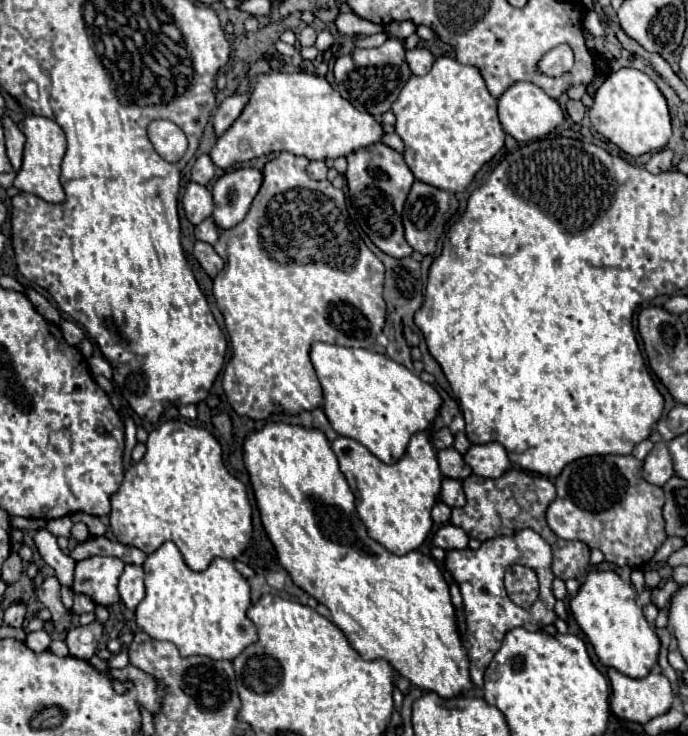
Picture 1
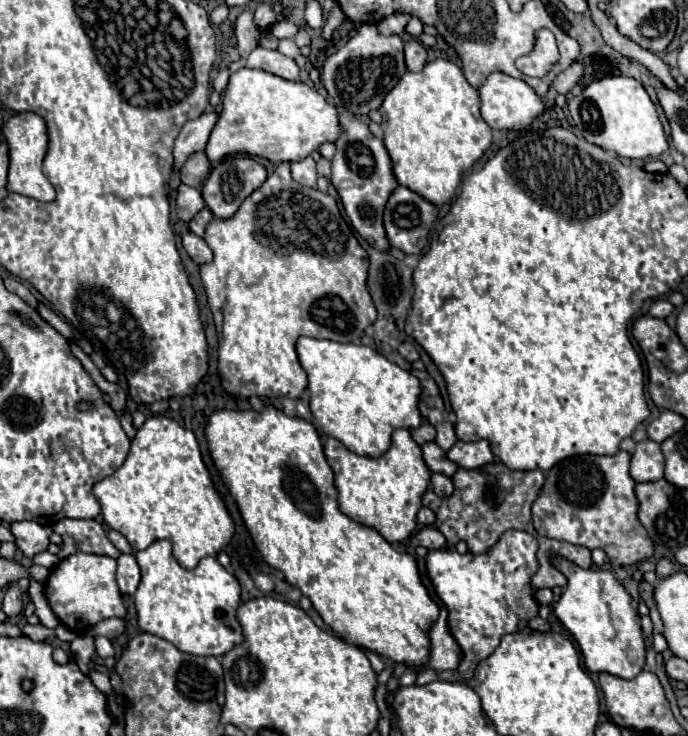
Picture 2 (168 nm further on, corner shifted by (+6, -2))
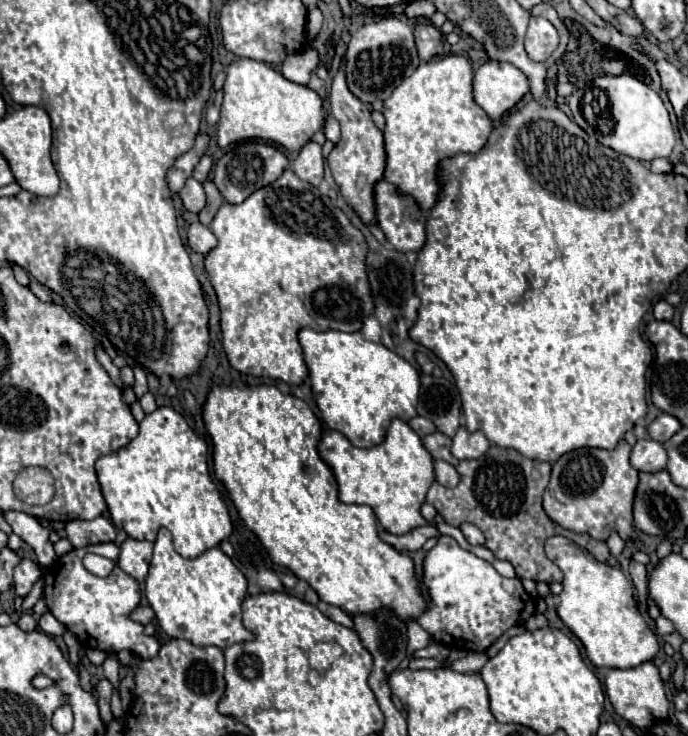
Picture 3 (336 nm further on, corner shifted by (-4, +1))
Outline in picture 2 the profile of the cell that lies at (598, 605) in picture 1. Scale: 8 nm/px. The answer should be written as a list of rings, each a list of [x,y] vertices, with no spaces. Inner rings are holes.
[[[554,555],[550,563],[566,577],[566,587],[554,605],[554,615],[576,639],[584,665],[588,671],[620,675],[622,679],[632,679],[644,669],[644,635],[640,627],[638,613],[630,607],[630,595],[614,579],[610,571],[604,569],[582,569],[576,563]]]

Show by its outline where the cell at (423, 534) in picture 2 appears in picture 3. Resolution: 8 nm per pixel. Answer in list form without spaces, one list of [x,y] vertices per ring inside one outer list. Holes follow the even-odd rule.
[[[426,524],[426,526],[414,528],[414,530],[410,530],[404,536],[394,536],[394,534],[386,532],[386,530],[380,530],[380,538],[384,542],[388,542],[390,546],[394,546],[398,552],[406,552],[406,550],[408,552],[416,552],[416,550],[420,550],[424,546],[424,542],[428,538],[438,538],[438,536],[440,536],[440,532],[438,532],[438,528],[434,524]]]

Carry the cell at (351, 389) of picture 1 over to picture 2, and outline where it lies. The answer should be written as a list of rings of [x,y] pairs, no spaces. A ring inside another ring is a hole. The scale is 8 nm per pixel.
[[[300,337],[296,341],[296,353],[308,375],[310,411],[318,427],[352,453],[380,457],[388,451],[394,429],[414,429],[422,423],[416,411],[420,381],[372,347]]]

